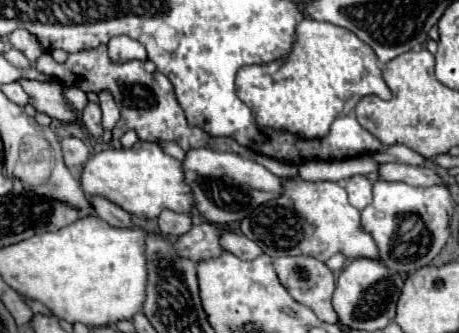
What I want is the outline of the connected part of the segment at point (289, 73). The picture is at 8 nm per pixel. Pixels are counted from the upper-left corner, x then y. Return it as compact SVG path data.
M305 18L297 26L297 36L299 38L295 42L295 54L289 54L285 60L275 60L261 66L245 66L237 72L237 80L235 80L237 96L251 108L259 126L285 130L303 140L325 138L329 134L333 120L341 114L351 114L361 98L369 94L375 94L381 100L391 98L391 90L387 88L381 76L381 68L377 64L377 56L373 48L361 42L351 30L329 22Z

